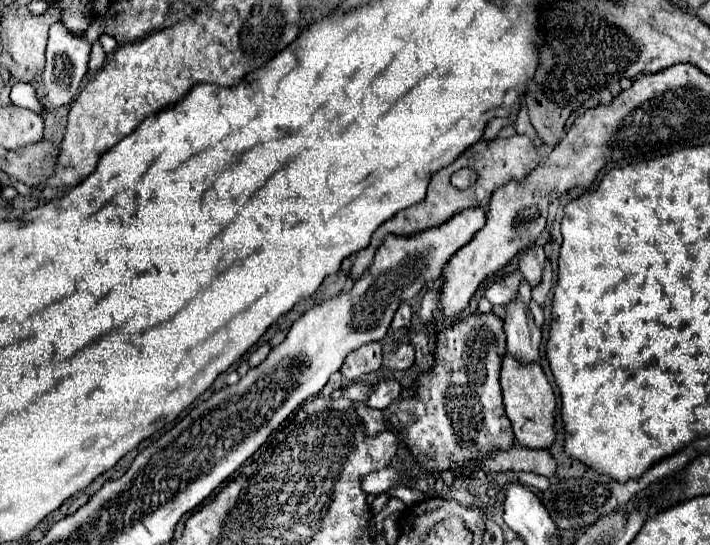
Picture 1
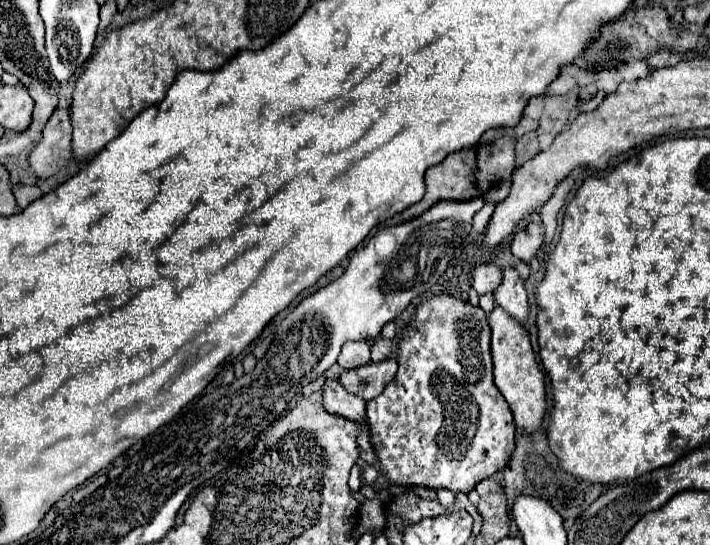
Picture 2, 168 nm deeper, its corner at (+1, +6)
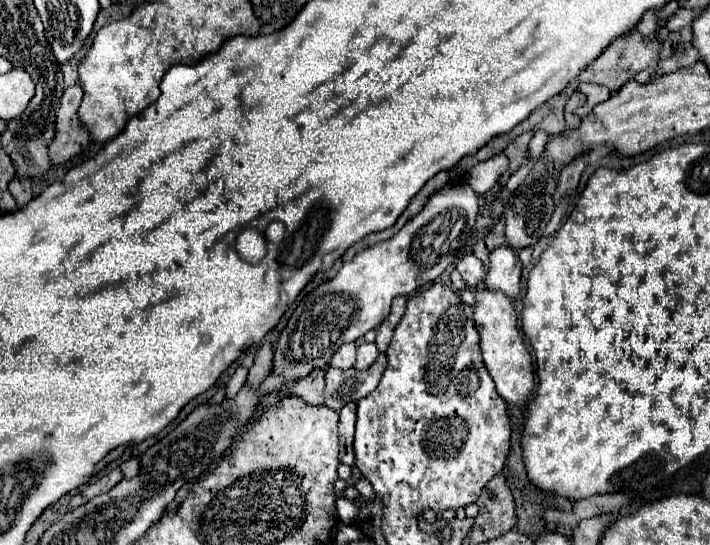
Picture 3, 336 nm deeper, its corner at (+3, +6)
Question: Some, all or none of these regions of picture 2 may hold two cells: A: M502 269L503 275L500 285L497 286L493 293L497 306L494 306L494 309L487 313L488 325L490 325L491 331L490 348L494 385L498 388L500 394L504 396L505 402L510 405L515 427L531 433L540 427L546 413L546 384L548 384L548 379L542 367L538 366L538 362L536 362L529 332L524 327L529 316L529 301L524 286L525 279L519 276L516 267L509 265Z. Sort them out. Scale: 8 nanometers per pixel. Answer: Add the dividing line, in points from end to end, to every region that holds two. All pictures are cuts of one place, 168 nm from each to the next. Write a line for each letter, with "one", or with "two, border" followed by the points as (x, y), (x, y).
A: two, border (497, 306), (499, 305), (523, 325)

